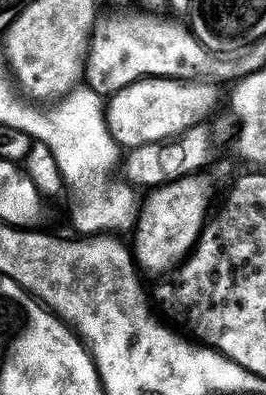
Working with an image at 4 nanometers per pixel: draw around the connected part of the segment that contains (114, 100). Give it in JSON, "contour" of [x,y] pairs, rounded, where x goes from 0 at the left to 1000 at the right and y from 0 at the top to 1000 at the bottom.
{"contour":[[[538,200],[421,243],[402,261],[398,306],[447,370],[489,382],[538,367],[632,359],[752,314],[823,261],[820,213],[793,205]]]}

